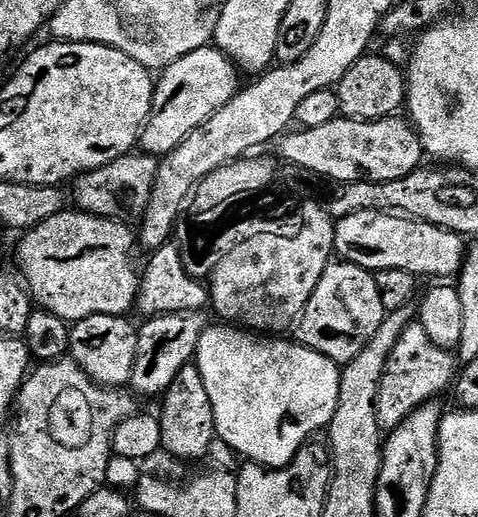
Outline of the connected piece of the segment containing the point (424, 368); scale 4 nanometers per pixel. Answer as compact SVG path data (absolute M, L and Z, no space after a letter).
M420 323L406 327L399 343L395 343L395 351L387 363L377 396L377 418L382 430L397 429L399 423L403 423L403 419L407 419L407 415L411 415L419 406L430 404L448 389L450 392L458 377L459 361L450 350L435 347Z

